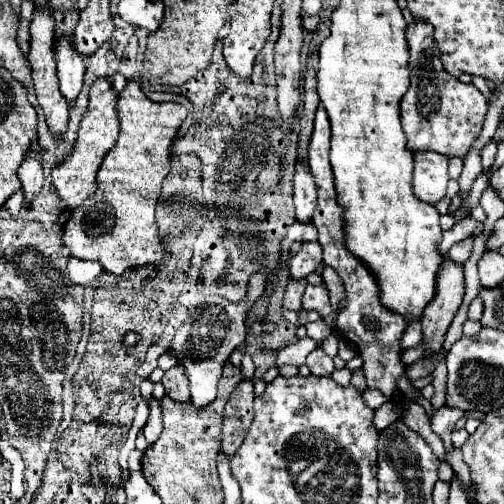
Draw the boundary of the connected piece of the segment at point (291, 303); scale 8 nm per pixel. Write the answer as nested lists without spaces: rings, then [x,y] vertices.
[[[302,279],[302,281],[288,281],[282,305],[284,305],[286,309],[300,311],[300,305],[302,305],[300,299],[302,299],[302,293],[304,293],[304,287],[306,287],[306,285],[308,285],[306,279]]]

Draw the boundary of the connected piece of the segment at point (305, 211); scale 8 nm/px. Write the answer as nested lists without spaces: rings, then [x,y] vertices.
[[[296,153],[296,171],[294,171],[294,205],[296,205],[296,219],[306,223],[312,219],[314,205],[316,205],[316,185],[314,177],[310,177],[308,161]]]

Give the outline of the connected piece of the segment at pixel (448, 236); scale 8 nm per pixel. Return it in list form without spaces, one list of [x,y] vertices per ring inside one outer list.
[[[466,217],[464,221],[456,221],[454,229],[444,231],[442,241],[440,241],[440,245],[438,245],[438,247],[440,247],[440,251],[446,255],[446,253],[448,253],[448,249],[450,249],[454,243],[458,243],[458,241],[462,241],[462,239],[470,237],[470,235],[474,233],[476,225],[478,225],[478,221],[476,221],[474,217]]]

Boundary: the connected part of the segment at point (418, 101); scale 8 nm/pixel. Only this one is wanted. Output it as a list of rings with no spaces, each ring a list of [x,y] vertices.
[[[412,23],[406,29],[410,49],[410,89],[402,97],[402,127],[408,137],[408,149],[430,149],[446,157],[464,159],[472,141],[482,131],[488,103],[472,83],[462,83],[442,69],[440,53],[432,41],[428,23]]]

